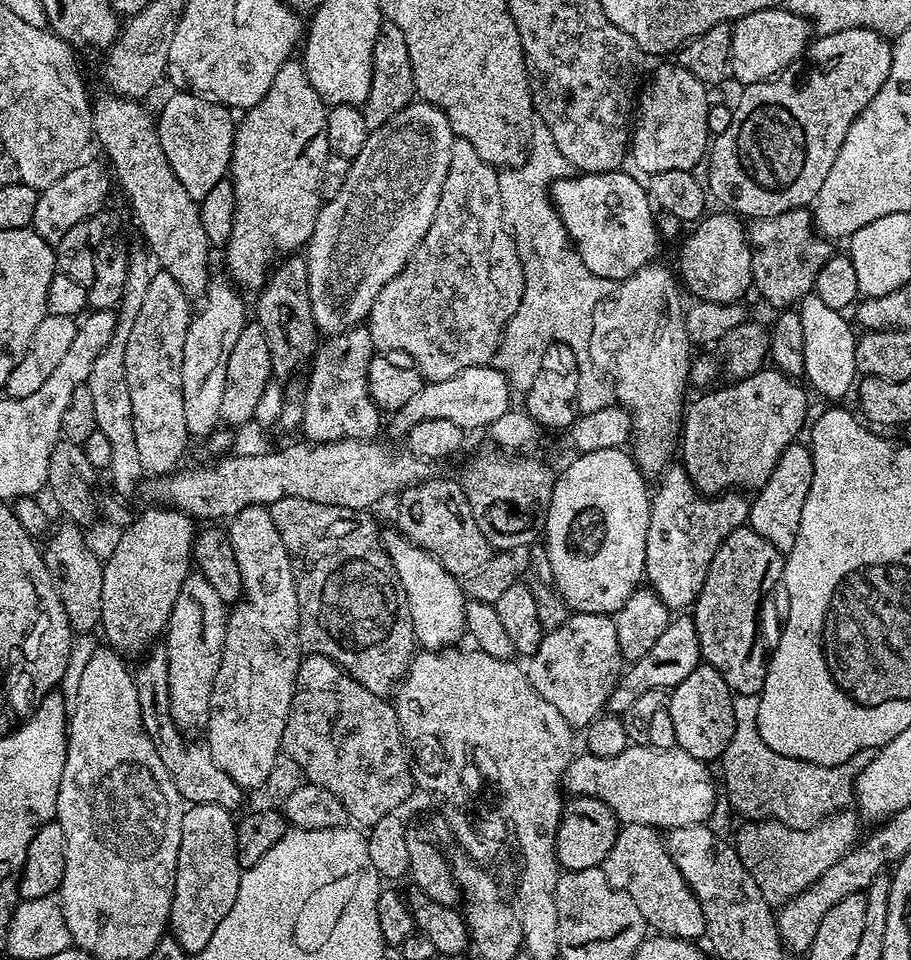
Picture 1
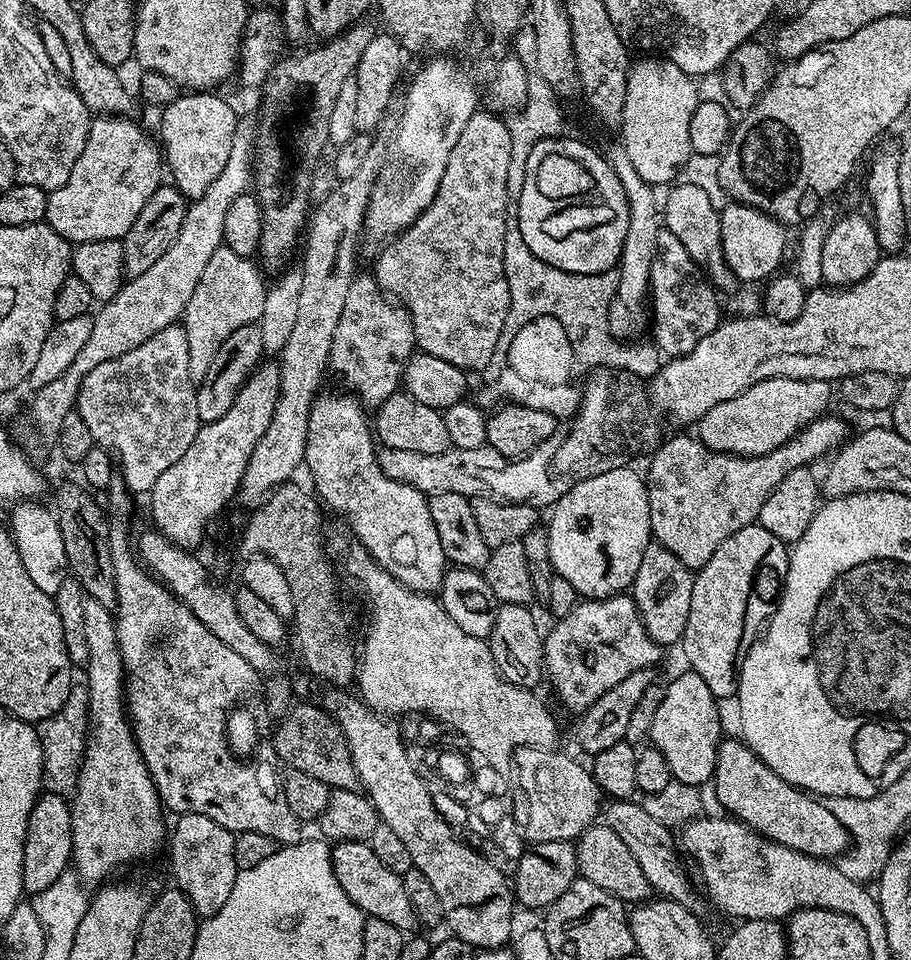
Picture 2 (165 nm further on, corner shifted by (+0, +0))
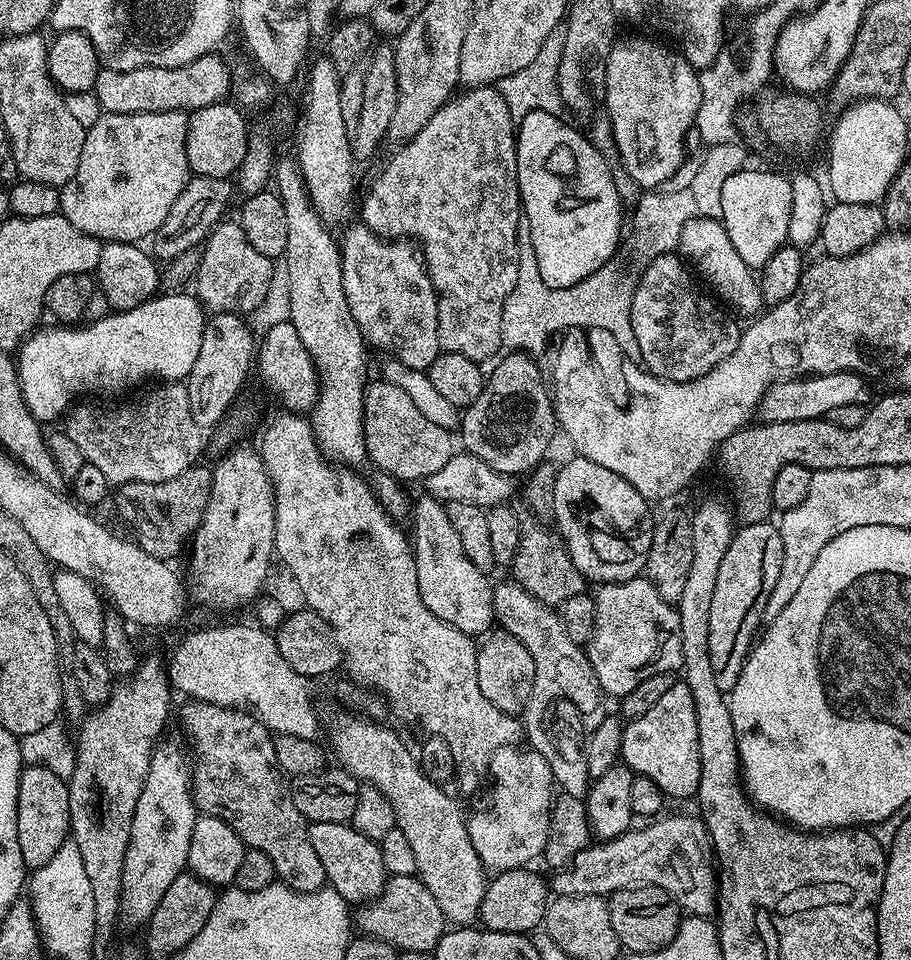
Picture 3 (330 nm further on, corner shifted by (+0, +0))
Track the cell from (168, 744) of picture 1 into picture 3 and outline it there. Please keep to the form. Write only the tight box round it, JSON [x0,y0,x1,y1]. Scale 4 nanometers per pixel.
[180,702,326,892]

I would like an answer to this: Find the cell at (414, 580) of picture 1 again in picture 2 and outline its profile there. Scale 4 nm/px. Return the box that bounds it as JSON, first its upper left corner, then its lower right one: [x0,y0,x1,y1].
[303,392,446,594]

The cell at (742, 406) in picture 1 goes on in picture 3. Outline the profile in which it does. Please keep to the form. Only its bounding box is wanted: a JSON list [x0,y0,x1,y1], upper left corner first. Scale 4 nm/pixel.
[759,370,874,424]

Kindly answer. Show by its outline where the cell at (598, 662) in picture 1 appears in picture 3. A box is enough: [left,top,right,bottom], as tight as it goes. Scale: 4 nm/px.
[586,575,682,698]

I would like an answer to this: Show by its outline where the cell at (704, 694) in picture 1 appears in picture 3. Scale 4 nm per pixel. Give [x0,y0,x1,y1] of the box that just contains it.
[620,682,700,800]

